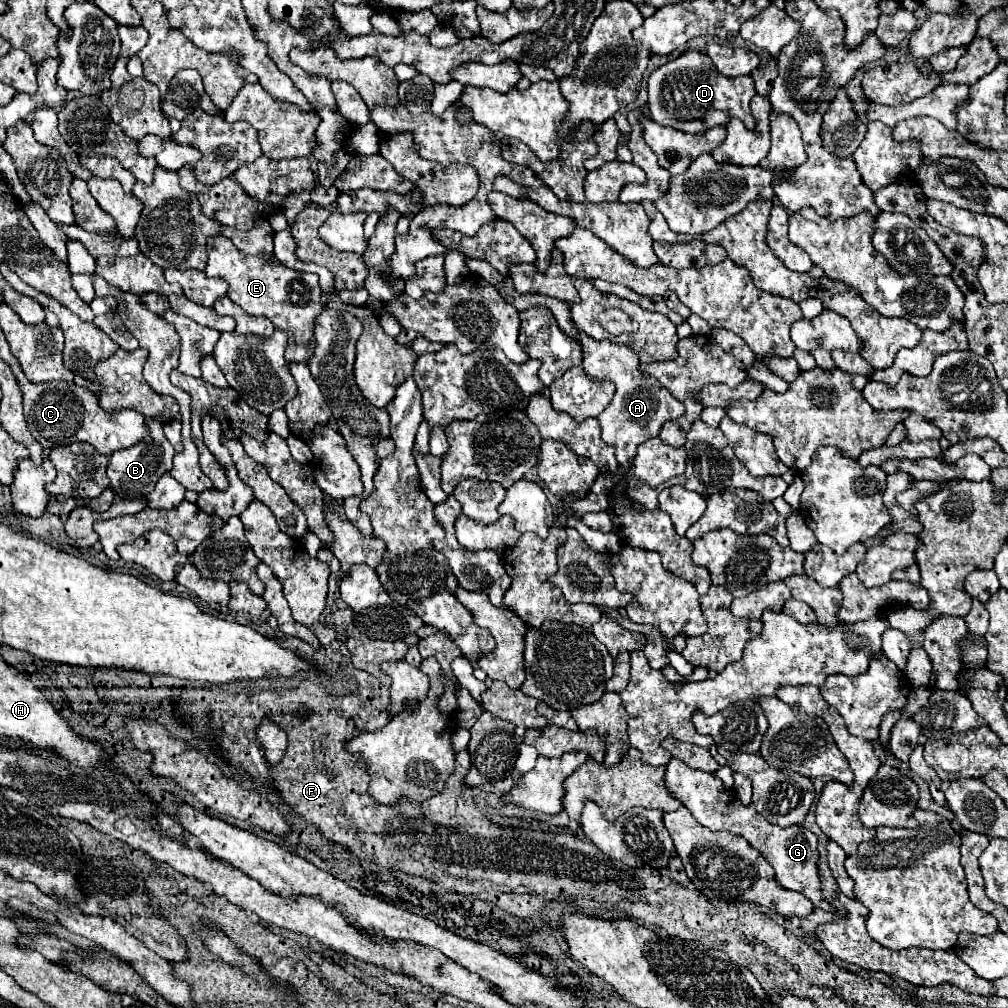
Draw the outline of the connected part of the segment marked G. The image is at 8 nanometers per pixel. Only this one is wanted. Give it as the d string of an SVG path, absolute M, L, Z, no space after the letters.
M672 758L666 768L666 786L670 788L672 796L682 800L682 804L692 812L692 816L710 830L728 830L732 834L738 834L750 842L752 848L756 848L774 868L776 880L780 886L804 894L814 906L830 910L830 902L822 896L822 878L818 870L818 836L802 826L790 826L780 828L776 824L764 822L760 814L756 814L754 806L742 806L734 792L724 792L722 782L708 772L692 770L684 762Z

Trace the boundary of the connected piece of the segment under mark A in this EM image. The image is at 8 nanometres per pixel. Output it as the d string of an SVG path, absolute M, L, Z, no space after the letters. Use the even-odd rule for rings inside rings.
M578 330L578 338L584 352L586 374L596 380L614 382L616 386L616 394L608 408L598 416L598 422L602 428L602 440L616 448L618 464L628 466L636 456L636 446L640 446L648 438L658 436L658 430L666 420L684 414L684 406L676 402L676 398L668 390L664 390L660 382L650 376L642 376L638 356L630 350L630 346L612 344L608 340L594 340L582 330Z

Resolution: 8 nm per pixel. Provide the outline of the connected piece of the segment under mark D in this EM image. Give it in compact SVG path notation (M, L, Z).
M700 50L684 52L680 58L656 68L648 78L648 106L652 120L692 134L714 126L726 126L730 118L740 118L752 130L756 126L750 112L750 100L754 94L756 88L752 76L726 78Z

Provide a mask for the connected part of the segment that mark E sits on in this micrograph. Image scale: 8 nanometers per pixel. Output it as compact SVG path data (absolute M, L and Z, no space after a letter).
M222 234L208 240L208 264L204 270L208 276L216 276L228 282L228 298L240 304L252 316L268 318L276 330L284 330L288 336L286 362L308 362L314 354L314 318L324 310L320 302L320 284L316 274L298 272L278 262L274 254L244 256L230 238Z

